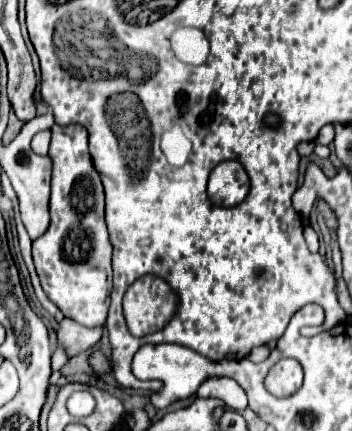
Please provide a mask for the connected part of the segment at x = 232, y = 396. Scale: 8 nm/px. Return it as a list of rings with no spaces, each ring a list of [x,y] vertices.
[[[211,376],[211,378],[203,380],[203,384],[197,390],[197,396],[201,396],[201,398],[209,398],[209,396],[221,398],[227,406],[231,406],[235,410],[247,408],[247,396],[245,396],[243,388],[227,376]]]

